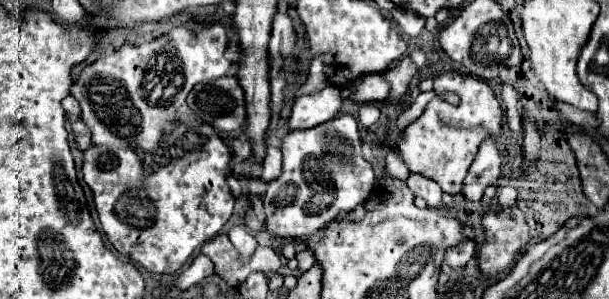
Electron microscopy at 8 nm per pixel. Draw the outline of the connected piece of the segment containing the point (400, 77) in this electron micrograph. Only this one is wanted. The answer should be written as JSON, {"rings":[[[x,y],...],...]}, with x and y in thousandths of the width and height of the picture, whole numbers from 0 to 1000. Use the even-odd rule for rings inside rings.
{"rings":[[[665,187],[662,201],[655,201],[649,227],[635,234],[635,247],[629,247],[629,261],[642,281],[642,314],[639,314],[639,328],[665,314],[668,294],[672,294],[675,261],[681,254],[681,241],[685,241],[685,221],[678,214],[678,201],[675,201],[672,187]]]}

